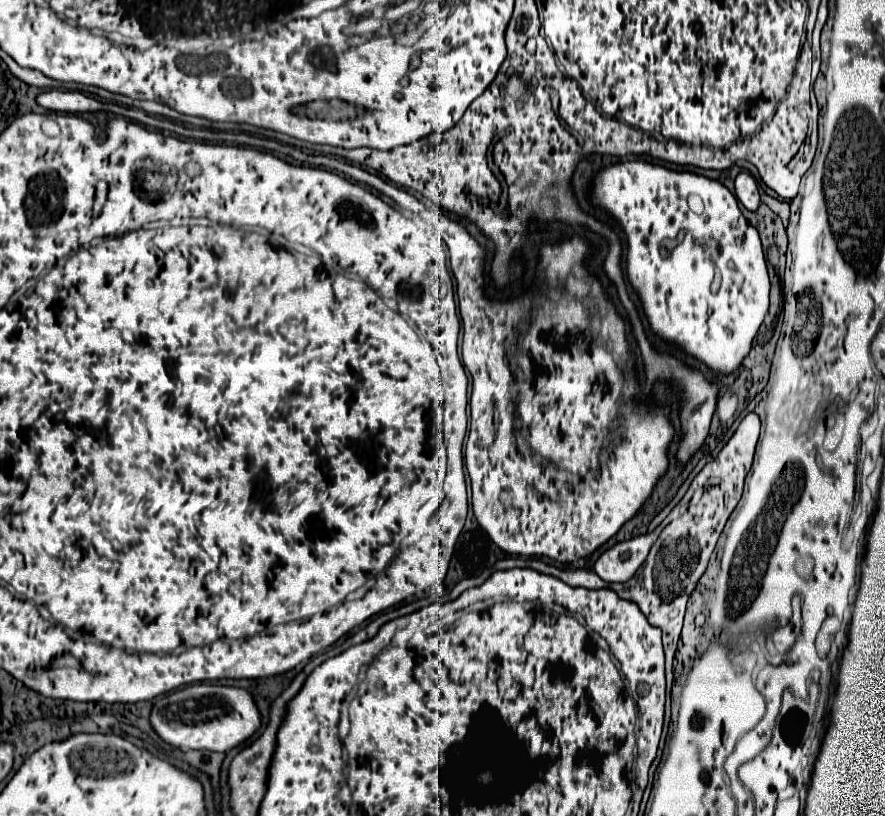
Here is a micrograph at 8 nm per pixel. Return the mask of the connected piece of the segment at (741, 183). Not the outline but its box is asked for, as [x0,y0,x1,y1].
[734,172,760,212]

